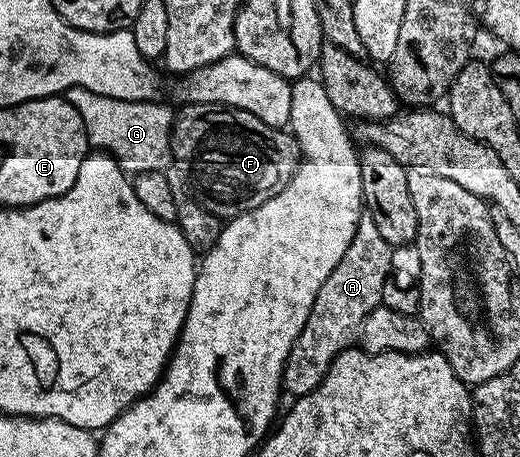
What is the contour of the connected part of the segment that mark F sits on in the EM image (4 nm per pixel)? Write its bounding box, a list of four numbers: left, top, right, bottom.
[171,103,301,221]

